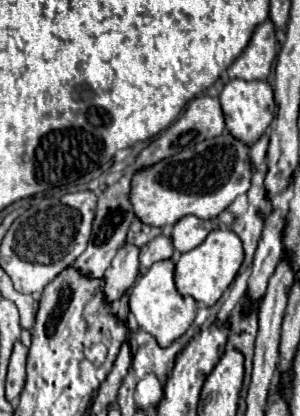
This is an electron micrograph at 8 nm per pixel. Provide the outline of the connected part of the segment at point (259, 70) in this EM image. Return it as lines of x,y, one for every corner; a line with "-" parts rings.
270,20
262,22
246,50
228,68
230,78
242,80
266,80
276,58
276,28

